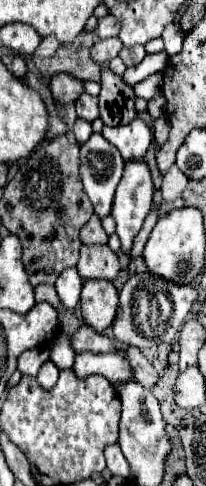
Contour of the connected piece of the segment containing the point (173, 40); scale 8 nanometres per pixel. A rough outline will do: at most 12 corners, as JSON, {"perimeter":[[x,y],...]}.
{"perimeter":[[178,22],[164,28],[162,40],[168,56],[182,50],[184,32]]}

